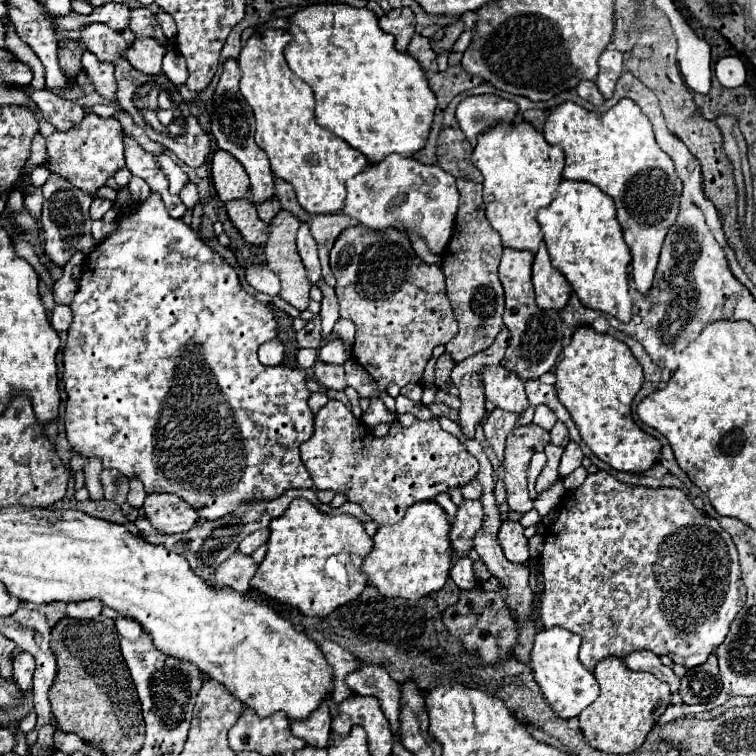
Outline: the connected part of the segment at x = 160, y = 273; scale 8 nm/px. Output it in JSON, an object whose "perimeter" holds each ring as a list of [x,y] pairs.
{"perimeter":[[[152,193],[148,197],[148,201],[136,205],[136,209],[124,217],[120,221],[120,227],[118,231],[114,231],[110,237],[106,237],[98,247],[94,247],[94,251],[84,259],[82,263],[82,279],[80,279],[80,285],[78,285],[78,293],[70,305],[72,309],[72,325],[68,329],[68,343],[66,343],[66,349],[64,349],[64,375],[62,375],[62,381],[64,381],[64,387],[66,387],[66,393],[68,393],[68,401],[66,401],[66,435],[68,435],[68,443],[74,447],[74,451],[82,453],[82,455],[96,455],[102,459],[104,463],[104,469],[118,469],[120,473],[124,473],[128,479],[140,479],[144,483],[144,489],[146,493],[172,493],[172,495],[178,495],[180,499],[184,499],[192,509],[196,509],[196,513],[200,515],[200,519],[206,519],[206,521],[214,521],[214,519],[220,519],[224,515],[230,515],[234,513],[234,509],[240,505],[240,503],[254,503],[254,501],[260,501],[260,499],[276,499],[280,497],[284,491],[288,489],[312,489],[314,483],[310,479],[310,473],[306,471],[302,459],[300,459],[300,445],[310,439],[314,435],[314,415],[308,407],[308,397],[310,397],[310,391],[306,387],[306,381],[308,381],[308,373],[300,367],[286,367],[286,365],[278,365],[278,367],[264,367],[260,361],[258,361],[258,347],[264,343],[264,341],[270,341],[278,335],[278,325],[276,325],[276,313],[274,313],[274,307],[270,307],[268,303],[260,303],[256,297],[252,297],[250,293],[246,293],[238,281],[238,275],[234,271],[234,267],[230,263],[226,263],[218,253],[214,253],[200,237],[198,233],[188,227],[182,219],[172,219],[160,199],[160,195]]]}

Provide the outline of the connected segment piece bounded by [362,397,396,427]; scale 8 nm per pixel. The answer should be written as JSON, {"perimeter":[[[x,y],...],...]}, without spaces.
{"perimeter":[[[372,397],[370,399],[370,409],[362,415],[362,421],[368,425],[368,427],[374,427],[374,425],[378,425],[378,423],[394,423],[396,421],[396,417],[390,413],[390,411],[386,411],[386,407],[384,407],[384,403],[380,401],[380,397]]]}

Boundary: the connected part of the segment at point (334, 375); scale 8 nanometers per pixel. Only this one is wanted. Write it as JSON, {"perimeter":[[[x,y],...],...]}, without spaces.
{"perimeter":[[[316,361],[314,375],[316,375],[316,381],[320,381],[328,389],[344,391],[348,387],[342,365],[324,365],[322,361]]]}

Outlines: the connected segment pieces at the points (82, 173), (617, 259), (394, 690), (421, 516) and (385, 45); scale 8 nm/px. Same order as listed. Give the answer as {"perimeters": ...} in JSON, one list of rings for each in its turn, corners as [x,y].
{"perimeters":[[[[84,115],[78,127],[70,131],[56,131],[46,139],[46,169],[70,181],[74,187],[82,189],[86,195],[94,195],[106,181],[124,167],[124,137],[122,127],[116,119],[104,119],[100,115]]],[[[562,181],[556,199],[538,211],[538,223],[544,233],[552,265],[568,279],[572,291],[584,307],[608,313],[624,323],[632,317],[632,297],[628,291],[630,249],[622,239],[622,227],[616,219],[614,203],[592,183]]],[[[362,665],[346,677],[346,685],[358,695],[372,695],[384,707],[392,735],[400,739],[400,685],[382,667]]],[[[414,503],[402,521],[384,525],[374,535],[372,555],[364,559],[364,573],[368,575],[370,585],[374,585],[386,597],[404,597],[410,601],[418,601],[430,593],[440,591],[452,567],[450,529],[450,517],[438,503]]],[[[310,5],[290,17],[290,33],[294,41],[286,47],[286,61],[288,67],[312,87],[318,125],[330,129],[350,143],[350,147],[366,155],[370,165],[378,165],[390,153],[414,157],[426,145],[438,105],[436,95],[418,59],[394,49],[394,37],[380,29],[378,17],[372,11],[354,9],[350,5]]]]}

